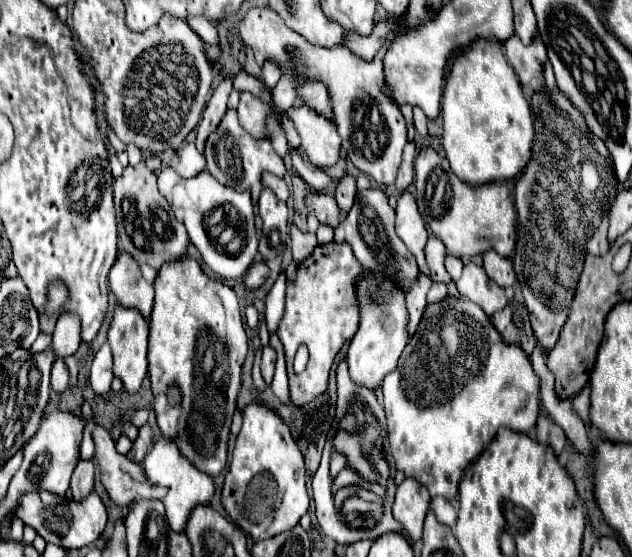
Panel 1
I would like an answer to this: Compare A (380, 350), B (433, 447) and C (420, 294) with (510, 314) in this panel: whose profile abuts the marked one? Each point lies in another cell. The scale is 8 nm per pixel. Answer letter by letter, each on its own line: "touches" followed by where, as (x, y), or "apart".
A: apart
B: touches (507, 341)
C: apart

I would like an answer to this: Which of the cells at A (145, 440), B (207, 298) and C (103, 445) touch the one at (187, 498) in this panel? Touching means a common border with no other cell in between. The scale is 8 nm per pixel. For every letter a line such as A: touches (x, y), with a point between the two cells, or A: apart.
A: touches (149, 450)
B: touches (185, 457)
C: touches (153, 483)

